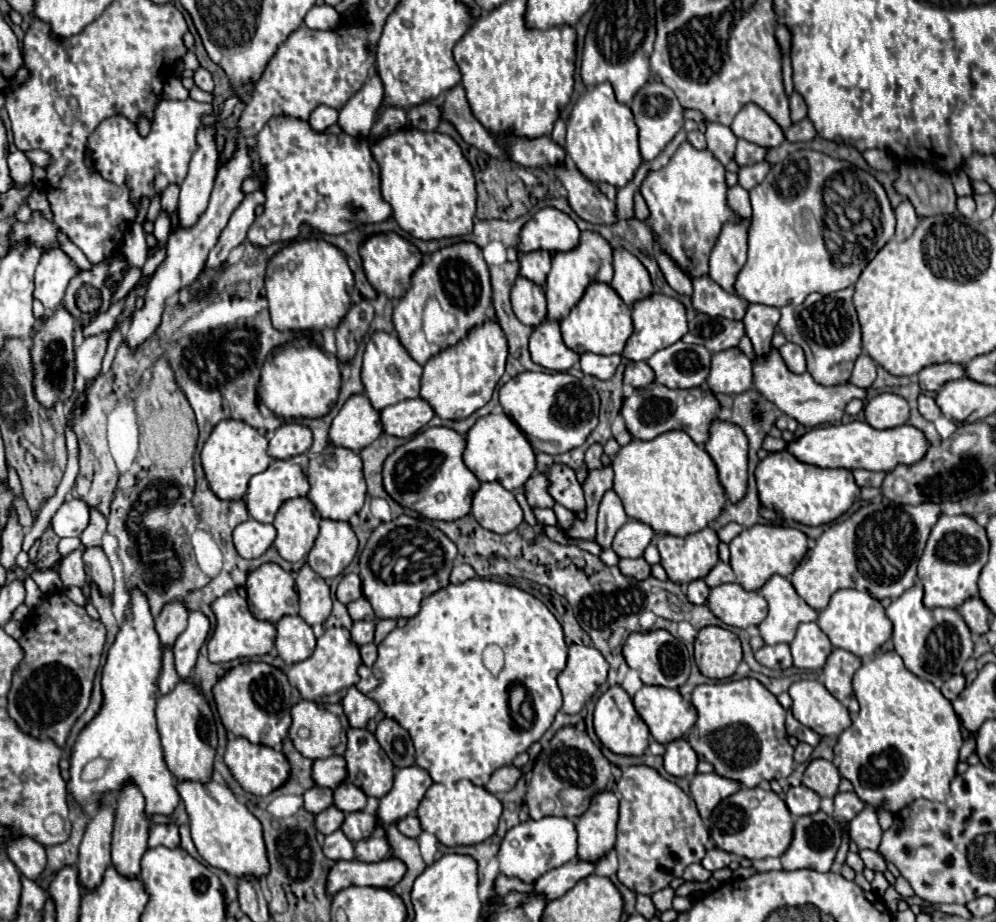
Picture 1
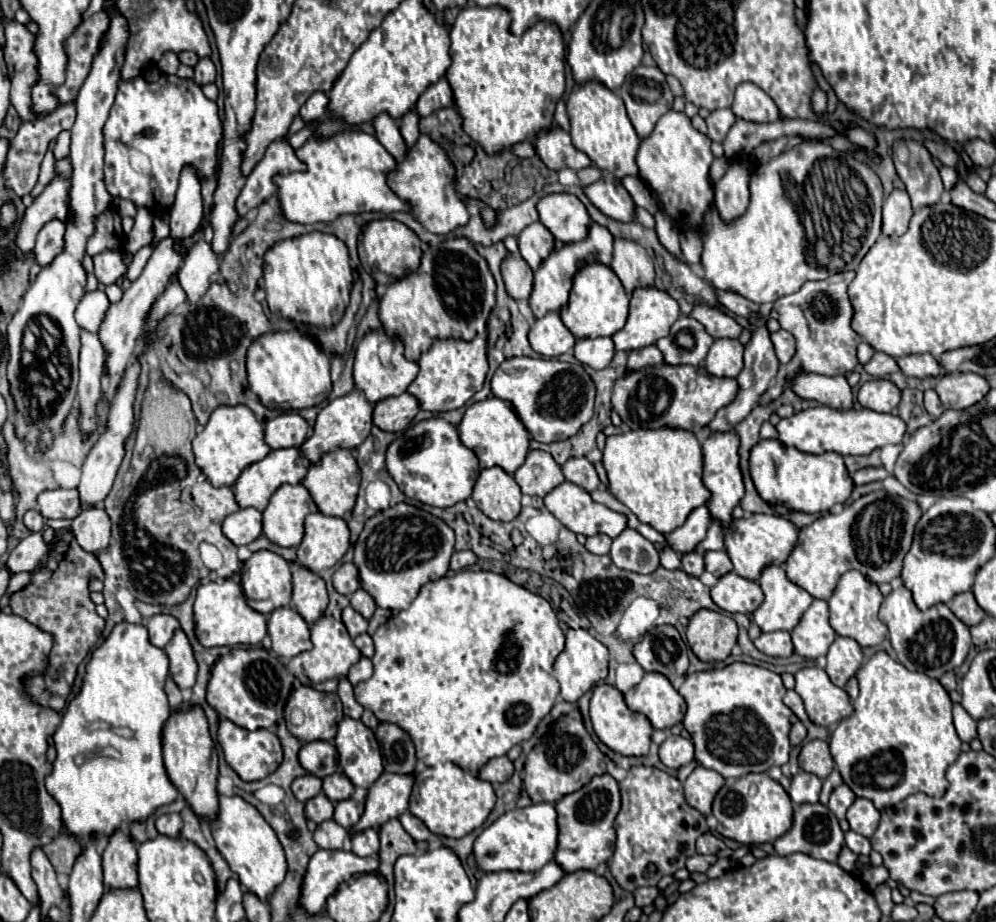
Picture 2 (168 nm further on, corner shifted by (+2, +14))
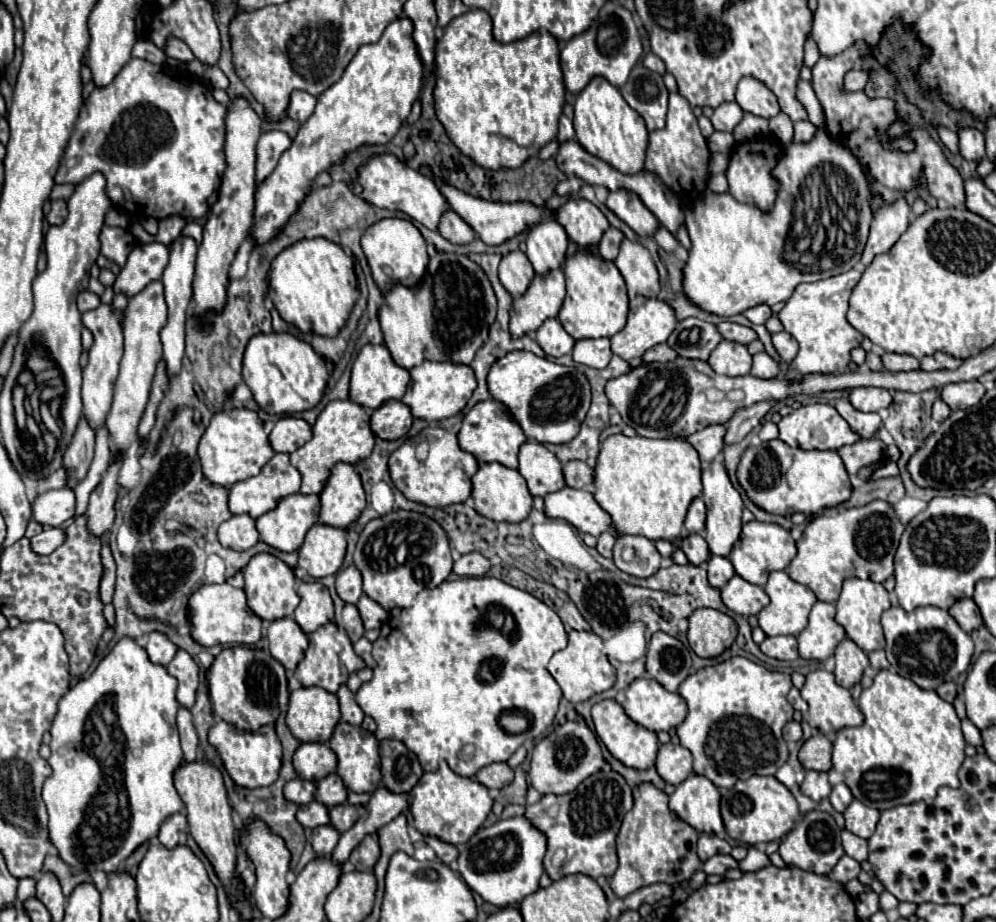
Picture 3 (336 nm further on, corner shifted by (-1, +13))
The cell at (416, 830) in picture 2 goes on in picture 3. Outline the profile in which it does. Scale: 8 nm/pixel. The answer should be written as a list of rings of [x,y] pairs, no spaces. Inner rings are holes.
[[[423,837],[425,839],[425,843],[437,853],[437,857],[445,863],[445,865],[449,865],[449,863],[453,863],[453,861],[457,861],[457,855],[459,855],[459,851],[457,851],[457,847],[455,845],[449,845],[449,843],[443,843],[443,841],[439,841],[439,839],[435,839],[435,837]]]

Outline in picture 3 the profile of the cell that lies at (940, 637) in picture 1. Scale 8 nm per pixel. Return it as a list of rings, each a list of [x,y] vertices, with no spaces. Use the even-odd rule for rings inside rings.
[[[893,605],[885,611],[881,623],[887,639],[885,653],[891,671],[911,679],[921,689],[937,689],[941,683],[955,681],[963,671],[967,671],[973,655],[973,641],[947,611],[937,607],[919,607],[917,611],[907,613]]]

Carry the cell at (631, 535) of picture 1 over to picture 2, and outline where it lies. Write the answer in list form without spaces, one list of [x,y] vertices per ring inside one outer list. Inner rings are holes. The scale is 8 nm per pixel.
[[[564,482],[562,486],[554,488],[546,498],[544,498],[544,504],[546,508],[566,526],[570,528],[572,532],[576,534],[584,534],[584,536],[594,536],[598,532],[610,536],[610,538],[616,538],[626,526],[628,526],[628,518],[620,512],[614,512],[602,504],[596,504],[592,502],[590,494],[586,490],[582,490],[580,486],[572,484],[572,482]]]

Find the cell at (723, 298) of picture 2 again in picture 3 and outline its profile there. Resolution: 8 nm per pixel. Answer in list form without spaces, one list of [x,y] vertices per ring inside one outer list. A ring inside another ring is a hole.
[[[757,305],[757,307],[751,307],[747,309],[743,315],[751,321],[751,323],[765,323],[769,317],[771,317],[771,307],[769,305]]]

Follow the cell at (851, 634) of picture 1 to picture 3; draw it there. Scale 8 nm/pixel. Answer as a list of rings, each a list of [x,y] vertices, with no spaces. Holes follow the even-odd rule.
[[[857,577],[847,579],[843,583],[843,591],[841,591],[841,597],[837,599],[835,607],[837,607],[837,617],[835,617],[837,623],[841,623],[845,627],[845,633],[863,651],[869,653],[869,651],[885,647],[885,637],[883,637],[883,629],[881,629],[881,613],[891,607],[891,597],[881,583],[863,581],[863,579],[857,579]]]

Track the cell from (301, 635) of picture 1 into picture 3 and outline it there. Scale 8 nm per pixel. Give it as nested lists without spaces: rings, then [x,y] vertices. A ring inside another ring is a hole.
[[[285,617],[285,619],[277,619],[271,623],[269,633],[269,651],[271,655],[285,667],[285,669],[295,669],[297,663],[303,659],[305,649],[307,649],[307,635],[301,631],[301,627]]]

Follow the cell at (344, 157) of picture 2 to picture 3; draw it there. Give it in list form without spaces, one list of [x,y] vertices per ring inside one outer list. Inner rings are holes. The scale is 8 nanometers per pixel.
[[[393,155],[373,157],[367,165],[359,169],[357,181],[363,185],[363,193],[359,195],[361,199],[369,199],[369,203],[373,203],[375,207],[383,207],[389,211],[403,211],[411,219],[423,223],[427,229],[433,229],[433,231],[437,231],[441,215],[451,209],[445,195],[439,191],[439,187],[433,183],[431,177],[425,177],[419,171],[409,169]]]

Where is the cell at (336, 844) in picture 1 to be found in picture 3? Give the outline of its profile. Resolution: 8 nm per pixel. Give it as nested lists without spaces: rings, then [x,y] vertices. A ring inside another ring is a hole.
[[[321,825],[317,829],[313,829],[313,835],[311,835],[311,845],[313,845],[313,851],[317,853],[317,859],[323,859],[327,857],[333,847],[337,845],[337,839],[339,839],[339,833],[331,827],[331,825]]]

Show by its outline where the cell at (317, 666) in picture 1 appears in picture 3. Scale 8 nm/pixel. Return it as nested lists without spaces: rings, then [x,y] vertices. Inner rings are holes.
[[[327,623],[309,635],[307,657],[297,665],[295,677],[301,681],[303,687],[318,686],[330,693],[336,693],[340,685],[347,681],[347,676],[349,677],[353,671],[361,671],[363,667],[365,667],[365,663],[361,657],[355,655],[353,645],[351,645],[349,637],[345,635],[345,631],[341,627],[337,627],[335,623]]]

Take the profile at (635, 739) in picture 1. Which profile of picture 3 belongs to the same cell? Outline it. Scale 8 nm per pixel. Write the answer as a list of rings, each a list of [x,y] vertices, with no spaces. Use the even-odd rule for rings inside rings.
[[[607,699],[607,701],[601,701],[601,703],[593,705],[591,717],[593,717],[595,731],[597,731],[599,739],[609,749],[609,753],[615,759],[619,759],[623,765],[633,767],[633,769],[649,769],[655,763],[655,757],[657,757],[657,751],[659,751],[657,735],[653,731],[637,725],[635,721],[631,721],[617,701]]]

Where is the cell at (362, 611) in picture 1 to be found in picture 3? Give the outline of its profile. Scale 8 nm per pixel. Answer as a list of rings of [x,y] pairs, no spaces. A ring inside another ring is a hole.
[[[363,595],[357,603],[357,609],[361,613],[361,619],[363,619],[363,625],[365,625],[365,631],[369,629],[381,629],[381,625],[387,621],[389,613],[373,599],[369,599],[367,595]]]

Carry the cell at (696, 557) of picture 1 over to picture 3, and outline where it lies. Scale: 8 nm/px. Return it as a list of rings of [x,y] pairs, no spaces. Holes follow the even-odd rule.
[[[695,497],[691,501],[685,517],[685,527],[689,533],[701,533],[705,529],[705,503],[701,497]]]

